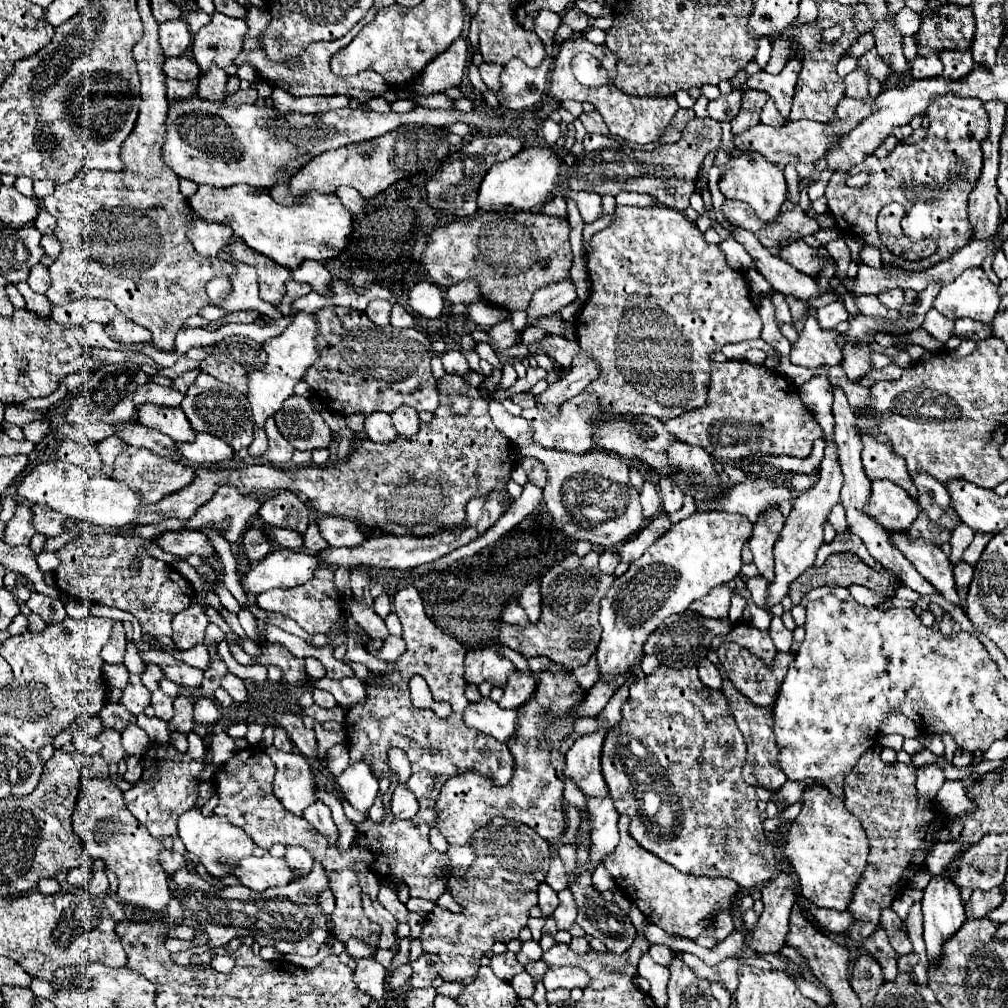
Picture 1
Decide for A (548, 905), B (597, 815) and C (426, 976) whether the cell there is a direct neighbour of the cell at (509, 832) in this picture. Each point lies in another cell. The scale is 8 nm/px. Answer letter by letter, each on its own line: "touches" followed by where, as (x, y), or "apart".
A: touches (537, 890)
B: apart
C: touches (436, 956)

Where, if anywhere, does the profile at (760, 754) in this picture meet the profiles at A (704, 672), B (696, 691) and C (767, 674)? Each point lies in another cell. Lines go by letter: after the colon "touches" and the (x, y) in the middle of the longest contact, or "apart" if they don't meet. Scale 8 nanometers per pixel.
A: touches (721, 680)
B: touches (743, 737)
C: touches (739, 690)

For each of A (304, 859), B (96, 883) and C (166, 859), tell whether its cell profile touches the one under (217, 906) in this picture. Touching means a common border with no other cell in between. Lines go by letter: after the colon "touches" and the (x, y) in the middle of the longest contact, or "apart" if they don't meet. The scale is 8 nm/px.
A: touches (308, 871)
B: apart
C: touches (177, 870)

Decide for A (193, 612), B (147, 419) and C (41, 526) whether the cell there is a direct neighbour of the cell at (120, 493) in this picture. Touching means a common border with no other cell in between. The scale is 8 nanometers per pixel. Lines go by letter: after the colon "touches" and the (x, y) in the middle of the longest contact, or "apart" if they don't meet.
A: apart
B: apart
C: touches (49, 508)

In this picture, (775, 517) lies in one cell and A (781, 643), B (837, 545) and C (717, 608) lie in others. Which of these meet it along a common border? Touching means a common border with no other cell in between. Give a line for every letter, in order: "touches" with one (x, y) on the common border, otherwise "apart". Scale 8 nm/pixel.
A: apart
B: apart
C: apart

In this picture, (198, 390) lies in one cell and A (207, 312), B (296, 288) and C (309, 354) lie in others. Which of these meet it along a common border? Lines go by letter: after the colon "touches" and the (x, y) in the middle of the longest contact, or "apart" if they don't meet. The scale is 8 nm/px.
A: apart
B: apart
C: touches (250, 410)

